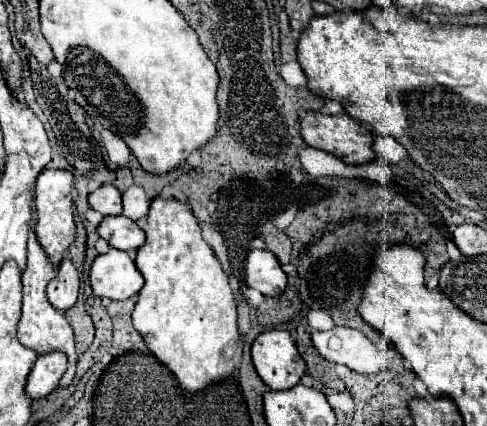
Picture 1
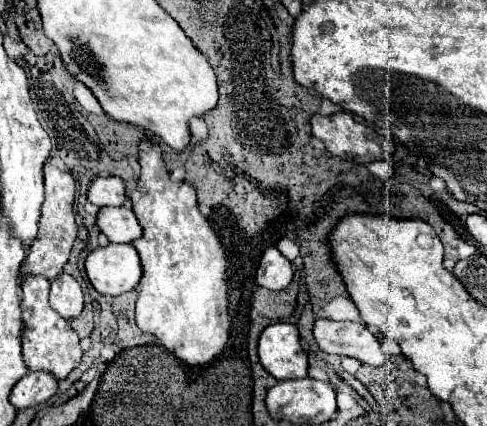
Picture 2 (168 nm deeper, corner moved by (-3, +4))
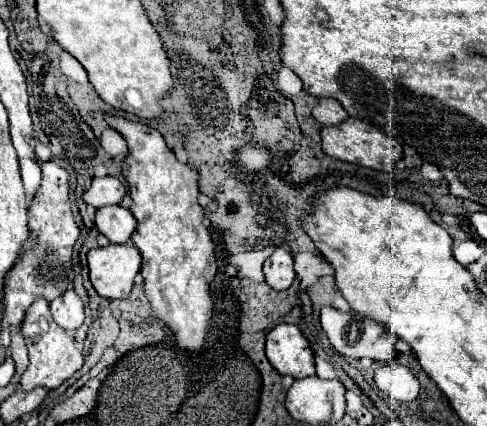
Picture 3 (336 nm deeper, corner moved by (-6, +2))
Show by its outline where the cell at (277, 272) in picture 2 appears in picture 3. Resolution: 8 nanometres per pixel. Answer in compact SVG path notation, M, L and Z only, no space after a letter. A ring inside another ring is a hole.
M276 247L264 265L264 277L272 289L276 291L288 289L296 277L292 255L286 249Z

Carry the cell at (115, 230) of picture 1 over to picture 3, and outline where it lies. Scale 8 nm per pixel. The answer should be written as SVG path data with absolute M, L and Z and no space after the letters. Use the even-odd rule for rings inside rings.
M120 205L100 207L96 211L96 227L110 239L110 243L128 243L136 231L136 219L128 209Z

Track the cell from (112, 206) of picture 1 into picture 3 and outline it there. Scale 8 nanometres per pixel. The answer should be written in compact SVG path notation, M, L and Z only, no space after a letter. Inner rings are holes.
M102 177L102 179L94 179L90 189L84 193L84 201L88 205L94 207L104 207L104 205L116 205L122 201L122 197L126 195L126 187L124 183L120 183L120 179L116 177Z

